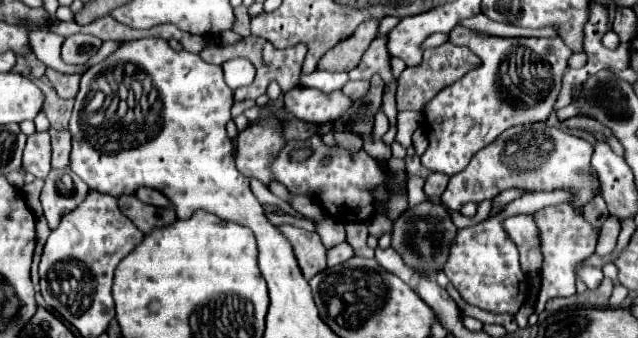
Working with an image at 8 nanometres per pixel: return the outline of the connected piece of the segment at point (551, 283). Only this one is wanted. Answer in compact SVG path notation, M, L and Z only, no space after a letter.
M568 204L547 206L535 214L535 222L541 230L541 250L543 250L543 270L541 270L541 286L535 305L535 313L545 310L545 304L557 296L573 296L575 294L575 264L589 258L597 245L595 230L585 222L582 212L577 212Z

